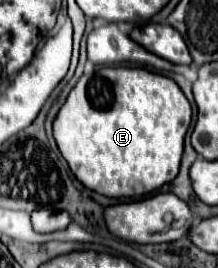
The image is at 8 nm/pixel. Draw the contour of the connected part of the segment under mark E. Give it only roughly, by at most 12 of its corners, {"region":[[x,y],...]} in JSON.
{"region":[[139,67],[83,75],[53,121],[75,177],[143,197],[177,177],[191,105]]}

